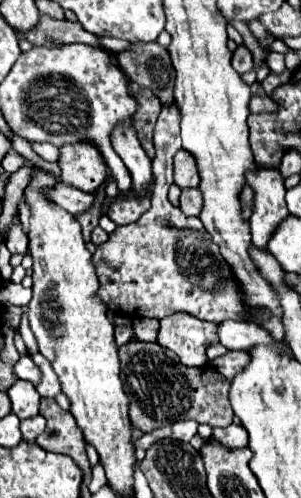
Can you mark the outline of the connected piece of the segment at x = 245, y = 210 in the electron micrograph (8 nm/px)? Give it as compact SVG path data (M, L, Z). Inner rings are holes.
M248 186L242 188L242 194L240 194L240 202L242 202L242 218L250 218L250 212L252 212L252 192Z

